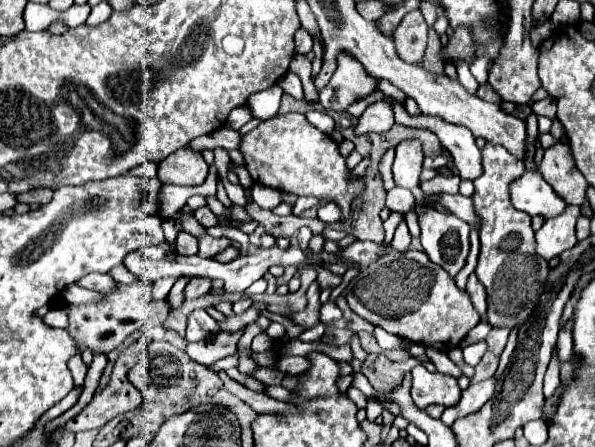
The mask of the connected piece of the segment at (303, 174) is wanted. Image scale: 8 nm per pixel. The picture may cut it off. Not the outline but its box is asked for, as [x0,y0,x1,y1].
[240,114,364,222]

